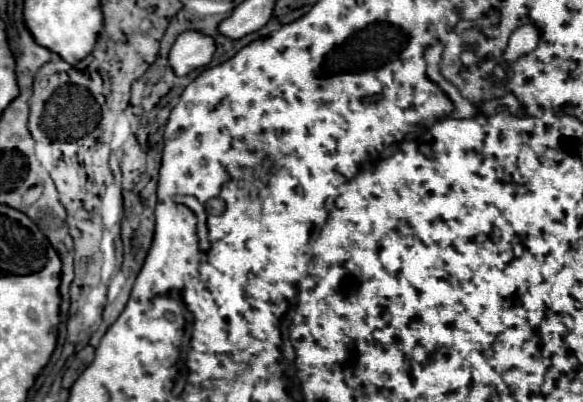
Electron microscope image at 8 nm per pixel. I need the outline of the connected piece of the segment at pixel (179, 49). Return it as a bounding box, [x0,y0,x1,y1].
[168,30,216,76]

